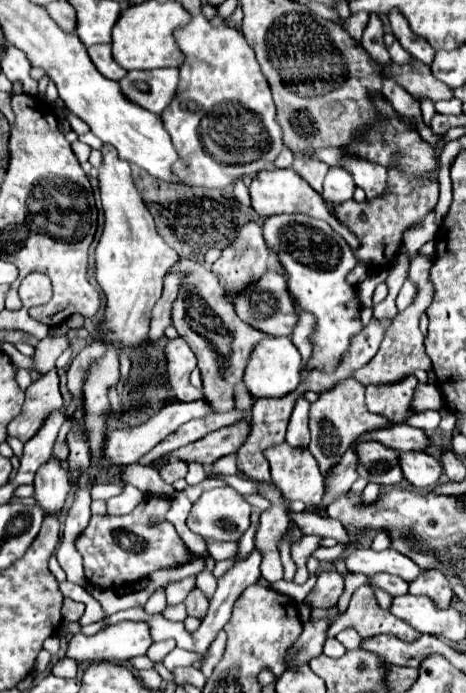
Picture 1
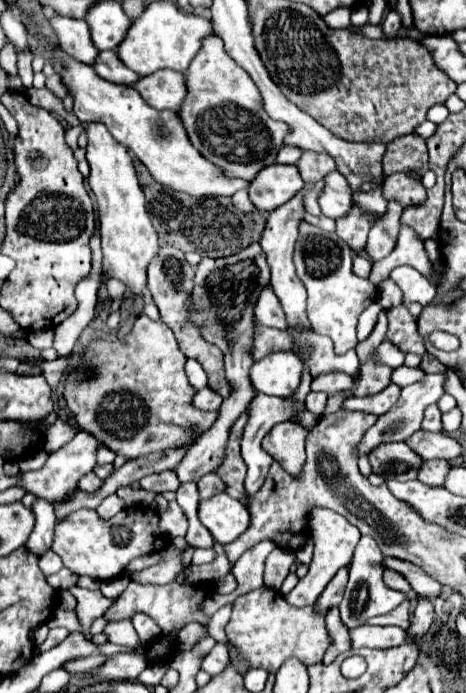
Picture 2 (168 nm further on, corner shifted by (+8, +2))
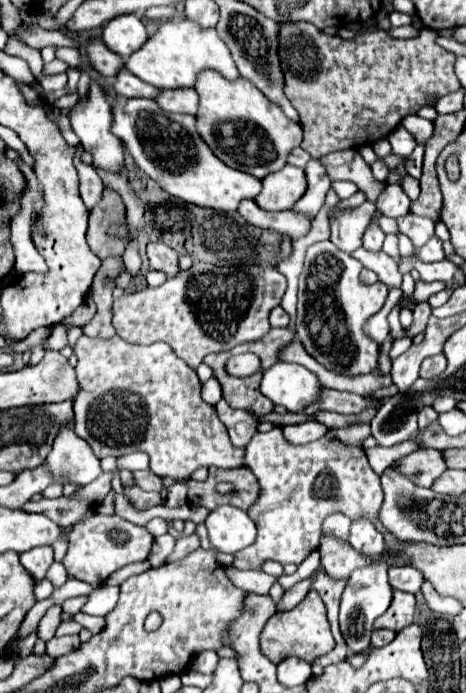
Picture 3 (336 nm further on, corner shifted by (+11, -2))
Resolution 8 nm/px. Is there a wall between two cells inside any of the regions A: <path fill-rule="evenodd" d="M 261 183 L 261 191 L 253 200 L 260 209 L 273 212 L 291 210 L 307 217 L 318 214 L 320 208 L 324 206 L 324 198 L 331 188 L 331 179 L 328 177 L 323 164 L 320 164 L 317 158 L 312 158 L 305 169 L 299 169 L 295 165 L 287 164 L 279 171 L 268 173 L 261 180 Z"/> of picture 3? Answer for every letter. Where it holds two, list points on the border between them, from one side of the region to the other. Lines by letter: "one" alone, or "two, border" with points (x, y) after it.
A: two, border (305, 169), (305, 190), (291, 207), (291, 210)

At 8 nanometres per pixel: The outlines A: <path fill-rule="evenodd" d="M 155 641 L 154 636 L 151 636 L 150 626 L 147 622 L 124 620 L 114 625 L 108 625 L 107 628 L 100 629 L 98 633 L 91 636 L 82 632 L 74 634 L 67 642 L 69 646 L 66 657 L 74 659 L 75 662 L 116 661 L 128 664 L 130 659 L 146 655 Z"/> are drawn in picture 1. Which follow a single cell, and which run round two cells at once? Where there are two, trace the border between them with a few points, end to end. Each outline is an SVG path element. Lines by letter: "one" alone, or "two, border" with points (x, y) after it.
A: one

